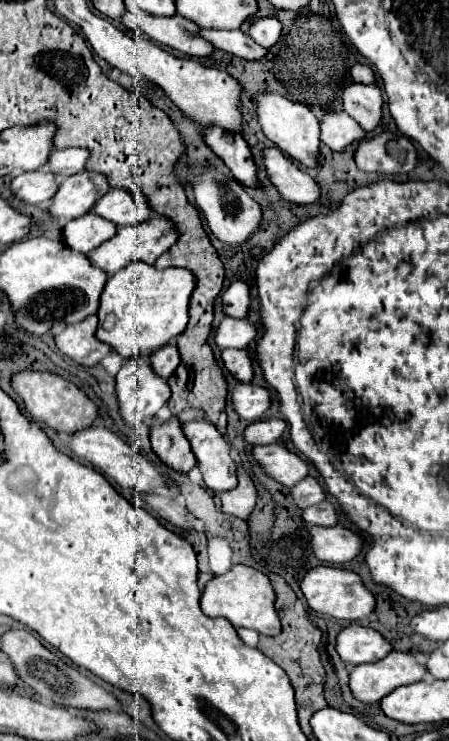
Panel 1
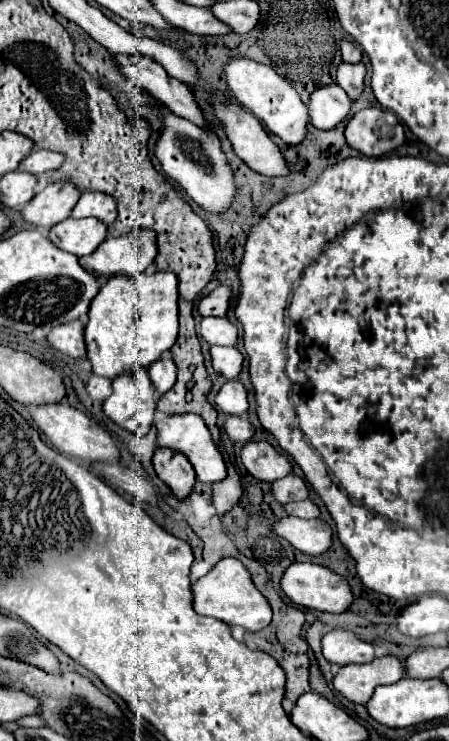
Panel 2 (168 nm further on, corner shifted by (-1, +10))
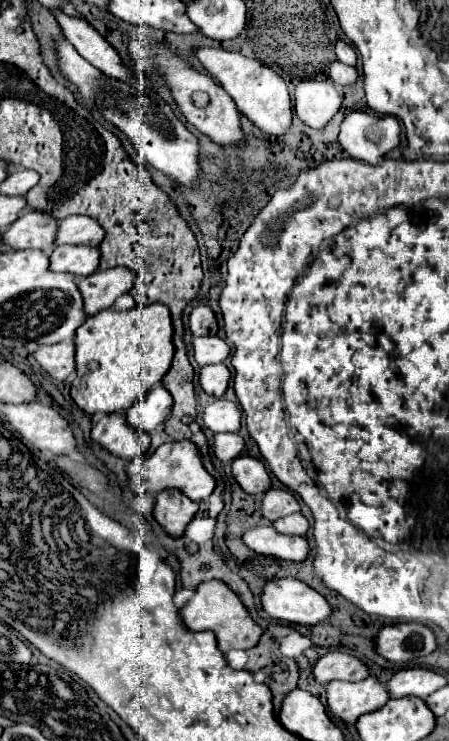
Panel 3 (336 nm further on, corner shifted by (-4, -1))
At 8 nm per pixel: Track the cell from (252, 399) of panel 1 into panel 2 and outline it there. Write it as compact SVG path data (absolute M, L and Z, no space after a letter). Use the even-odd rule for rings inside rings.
M230 379L218 391L218 395L214 399L214 405L228 415L246 415L248 407L250 407L248 389L240 381Z

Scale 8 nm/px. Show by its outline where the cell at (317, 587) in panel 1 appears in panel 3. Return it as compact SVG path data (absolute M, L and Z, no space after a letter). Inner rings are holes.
M295 578L269 580L261 588L261 606L273 620L309 626L327 620L333 612L329 602L319 592Z

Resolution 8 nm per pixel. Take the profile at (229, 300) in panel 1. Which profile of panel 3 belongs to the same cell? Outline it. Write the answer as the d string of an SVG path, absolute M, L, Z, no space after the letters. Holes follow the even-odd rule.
M207 304L193 308L193 312L189 314L189 332L193 336L215 336L217 330L217 318Z

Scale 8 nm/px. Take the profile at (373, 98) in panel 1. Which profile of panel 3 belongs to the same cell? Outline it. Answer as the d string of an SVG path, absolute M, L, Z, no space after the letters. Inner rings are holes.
M335 60L329 66L329 78L339 86L353 86L357 80L357 70L353 66L347 66L347 64Z

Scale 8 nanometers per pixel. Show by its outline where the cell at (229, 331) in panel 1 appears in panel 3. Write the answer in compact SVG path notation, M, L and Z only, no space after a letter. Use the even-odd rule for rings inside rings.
M201 336L193 338L193 358L199 366L219 364L229 358L229 344L219 336Z

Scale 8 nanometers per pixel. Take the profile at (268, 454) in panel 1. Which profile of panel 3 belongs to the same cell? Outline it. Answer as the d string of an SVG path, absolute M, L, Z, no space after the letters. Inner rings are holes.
M251 456L235 458L231 464L231 474L247 494L263 494L271 486L271 478L265 464Z

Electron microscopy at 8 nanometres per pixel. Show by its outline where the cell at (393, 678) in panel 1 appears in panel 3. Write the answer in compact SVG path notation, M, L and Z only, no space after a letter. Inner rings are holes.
M377 678L327 684L327 706L345 724L355 724L359 716L379 710L387 700L389 692Z

